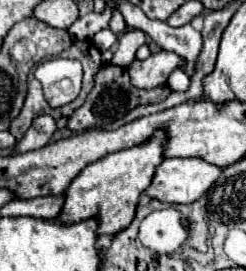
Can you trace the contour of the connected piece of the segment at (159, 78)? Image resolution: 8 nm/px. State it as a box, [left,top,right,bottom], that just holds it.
[127,51,187,89]

